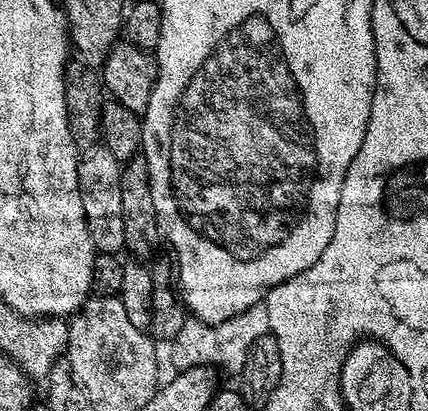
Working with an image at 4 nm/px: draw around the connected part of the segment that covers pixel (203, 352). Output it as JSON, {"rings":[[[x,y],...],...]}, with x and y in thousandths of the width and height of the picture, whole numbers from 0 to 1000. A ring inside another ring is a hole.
{"rings":[[[614,737],[589,742],[575,759],[537,779],[488,788],[456,769],[432,771],[423,805],[393,837],[397,876],[414,903],[439,900],[465,888],[507,891],[542,915],[558,912],[575,881],[575,856],[607,818],[631,808],[629,754]]]}

